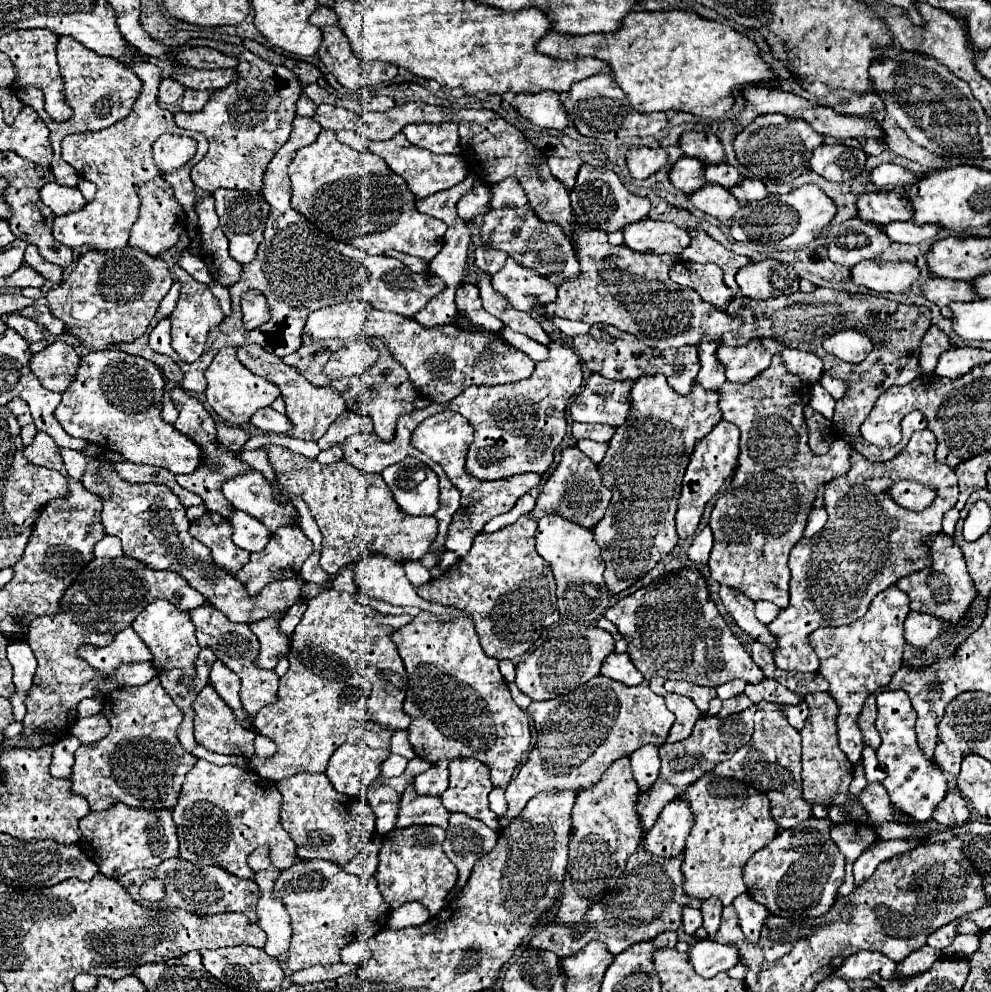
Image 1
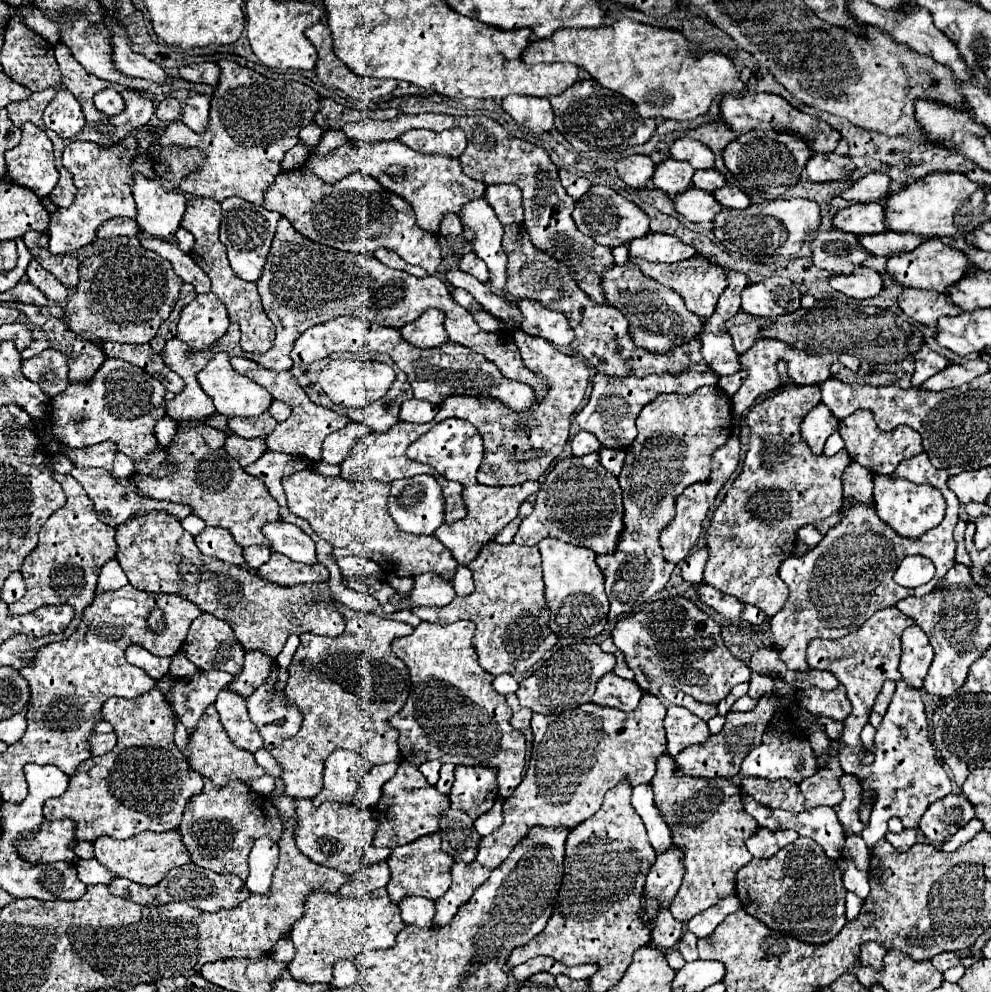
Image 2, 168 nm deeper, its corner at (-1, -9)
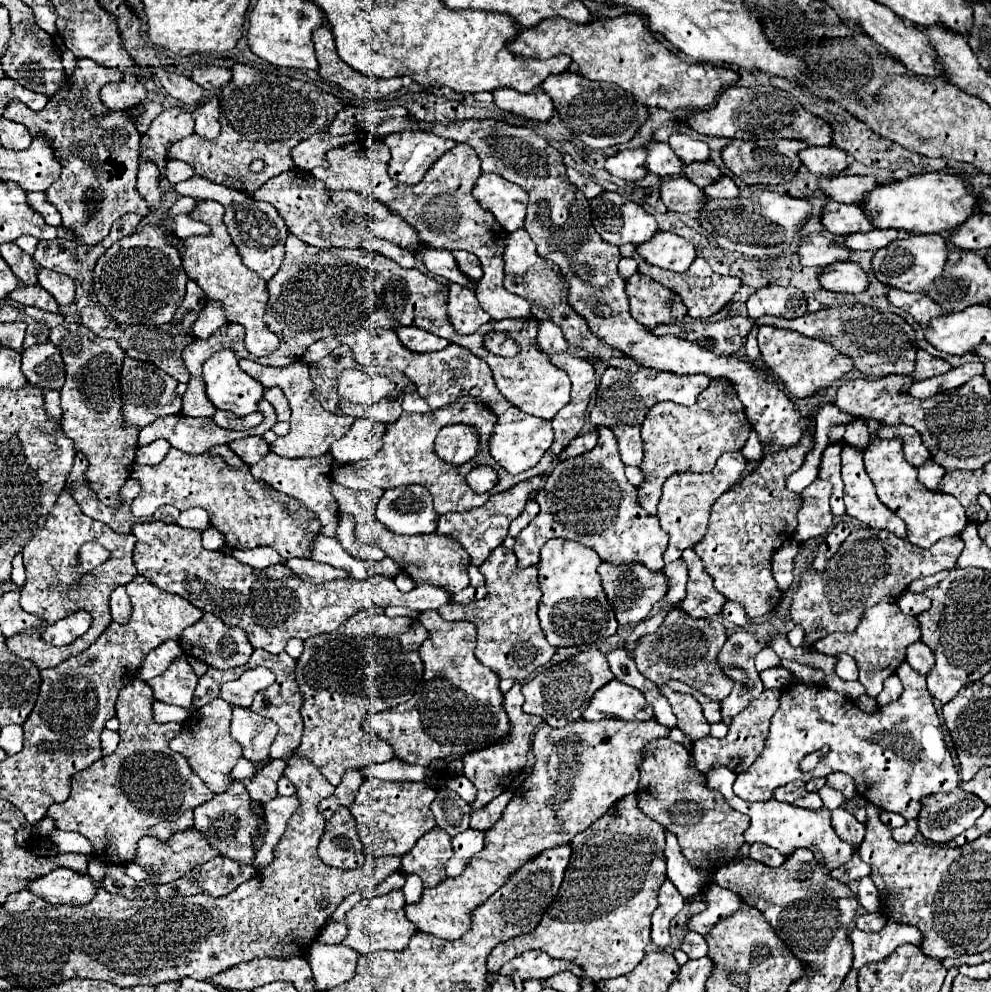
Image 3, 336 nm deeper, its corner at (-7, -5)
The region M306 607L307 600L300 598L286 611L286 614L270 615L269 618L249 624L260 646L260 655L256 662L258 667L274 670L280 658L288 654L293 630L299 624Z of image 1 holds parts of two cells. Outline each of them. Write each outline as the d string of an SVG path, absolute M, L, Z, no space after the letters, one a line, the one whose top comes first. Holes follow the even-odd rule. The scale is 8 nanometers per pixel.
M298 599L298 601L286 611L284 614L284 619L281 620L280 623L280 631L287 636L292 636L293 630L299 624L299 620L301 620L301 616L305 613L307 607L307 600Z
M275 614L249 624L249 628L256 635L260 646L260 655L256 662L258 667L274 670L280 658L284 658L288 654L292 636L287 636L280 631L282 619L284 619L284 614Z

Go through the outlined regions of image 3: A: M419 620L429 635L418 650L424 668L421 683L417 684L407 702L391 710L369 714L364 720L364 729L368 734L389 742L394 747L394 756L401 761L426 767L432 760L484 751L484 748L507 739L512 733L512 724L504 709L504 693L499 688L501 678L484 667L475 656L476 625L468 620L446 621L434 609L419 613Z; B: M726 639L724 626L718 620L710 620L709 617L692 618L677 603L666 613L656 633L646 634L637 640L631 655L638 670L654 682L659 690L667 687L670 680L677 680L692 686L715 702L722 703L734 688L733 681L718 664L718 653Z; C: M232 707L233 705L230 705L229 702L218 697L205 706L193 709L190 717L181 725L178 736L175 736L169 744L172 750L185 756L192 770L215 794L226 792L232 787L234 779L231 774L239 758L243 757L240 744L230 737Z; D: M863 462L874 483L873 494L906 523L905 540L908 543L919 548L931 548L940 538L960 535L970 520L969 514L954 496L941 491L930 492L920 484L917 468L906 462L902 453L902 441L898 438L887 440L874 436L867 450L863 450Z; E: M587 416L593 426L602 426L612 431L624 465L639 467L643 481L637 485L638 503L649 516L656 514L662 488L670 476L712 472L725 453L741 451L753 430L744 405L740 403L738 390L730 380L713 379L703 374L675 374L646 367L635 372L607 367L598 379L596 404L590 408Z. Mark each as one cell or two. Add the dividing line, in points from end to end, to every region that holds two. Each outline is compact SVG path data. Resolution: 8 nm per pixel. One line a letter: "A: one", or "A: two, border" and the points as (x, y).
A: one
B: one
C: one
D: one
E: two, border (712, 378), (692, 405), (662, 400), (645, 414), (640, 426), (643, 456), (639, 466)

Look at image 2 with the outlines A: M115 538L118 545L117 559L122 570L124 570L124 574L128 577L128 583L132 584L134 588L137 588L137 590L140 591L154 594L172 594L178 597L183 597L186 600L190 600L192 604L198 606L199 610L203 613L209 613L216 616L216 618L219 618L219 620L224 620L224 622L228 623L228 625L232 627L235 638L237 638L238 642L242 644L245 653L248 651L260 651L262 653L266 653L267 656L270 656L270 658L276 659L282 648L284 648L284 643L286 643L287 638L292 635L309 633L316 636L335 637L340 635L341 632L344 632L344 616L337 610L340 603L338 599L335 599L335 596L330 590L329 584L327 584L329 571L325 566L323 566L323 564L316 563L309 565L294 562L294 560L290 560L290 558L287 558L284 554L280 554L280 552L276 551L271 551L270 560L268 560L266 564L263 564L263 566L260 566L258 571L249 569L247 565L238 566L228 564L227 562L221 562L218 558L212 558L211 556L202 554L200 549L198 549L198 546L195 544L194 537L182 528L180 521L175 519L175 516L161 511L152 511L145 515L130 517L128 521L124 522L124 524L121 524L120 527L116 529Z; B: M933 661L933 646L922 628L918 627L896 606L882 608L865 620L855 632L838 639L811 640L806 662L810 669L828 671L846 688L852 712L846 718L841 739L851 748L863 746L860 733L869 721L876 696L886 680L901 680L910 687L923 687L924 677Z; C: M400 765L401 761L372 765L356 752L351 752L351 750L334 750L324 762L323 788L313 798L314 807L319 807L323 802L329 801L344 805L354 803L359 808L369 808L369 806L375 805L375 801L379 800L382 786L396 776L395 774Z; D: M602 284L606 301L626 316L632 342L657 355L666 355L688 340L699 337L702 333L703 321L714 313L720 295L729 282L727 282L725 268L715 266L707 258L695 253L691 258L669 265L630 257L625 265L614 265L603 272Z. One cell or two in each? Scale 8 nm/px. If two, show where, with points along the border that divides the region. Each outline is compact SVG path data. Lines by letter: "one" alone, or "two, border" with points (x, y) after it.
A: two, border (257, 571), (262, 578), (280, 585), (295, 585), (297, 583), (313, 581), (326, 582)
B: two, border (914, 624), (910, 625), (900, 636), (898, 671), (901, 678)
C: two, border (373, 765), (359, 781), (354, 791), (353, 802)
D: two, border (629, 261), (645, 275), (663, 285), (671, 287), (683, 300), (685, 307), (703, 320)

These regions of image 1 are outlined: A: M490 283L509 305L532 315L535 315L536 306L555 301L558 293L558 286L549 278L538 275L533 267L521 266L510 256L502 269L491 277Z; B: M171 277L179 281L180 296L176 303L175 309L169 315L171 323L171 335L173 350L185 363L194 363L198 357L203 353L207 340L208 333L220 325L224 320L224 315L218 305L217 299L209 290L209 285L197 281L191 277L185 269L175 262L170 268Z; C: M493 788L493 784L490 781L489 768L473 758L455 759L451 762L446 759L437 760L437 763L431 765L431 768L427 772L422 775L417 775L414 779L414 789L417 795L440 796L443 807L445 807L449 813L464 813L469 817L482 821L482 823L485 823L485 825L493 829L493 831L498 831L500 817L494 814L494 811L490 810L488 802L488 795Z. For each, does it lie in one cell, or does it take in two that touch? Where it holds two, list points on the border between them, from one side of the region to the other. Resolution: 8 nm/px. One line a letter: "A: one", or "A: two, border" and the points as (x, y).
A: one
B: one
C: two, border (450, 762), (447, 766), (448, 784), (441, 795)

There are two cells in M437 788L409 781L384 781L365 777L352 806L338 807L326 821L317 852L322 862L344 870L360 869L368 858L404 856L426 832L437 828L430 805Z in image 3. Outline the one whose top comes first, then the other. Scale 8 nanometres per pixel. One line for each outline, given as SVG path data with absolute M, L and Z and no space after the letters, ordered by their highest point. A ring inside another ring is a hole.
M365 777L354 803L349 807L357 822L356 828L365 857L404 856L415 848L426 832L437 828L435 816L430 810L436 796L437 788L424 783Z
M338 807L326 821L317 852L322 862L344 870L360 869L368 859L349 807Z

